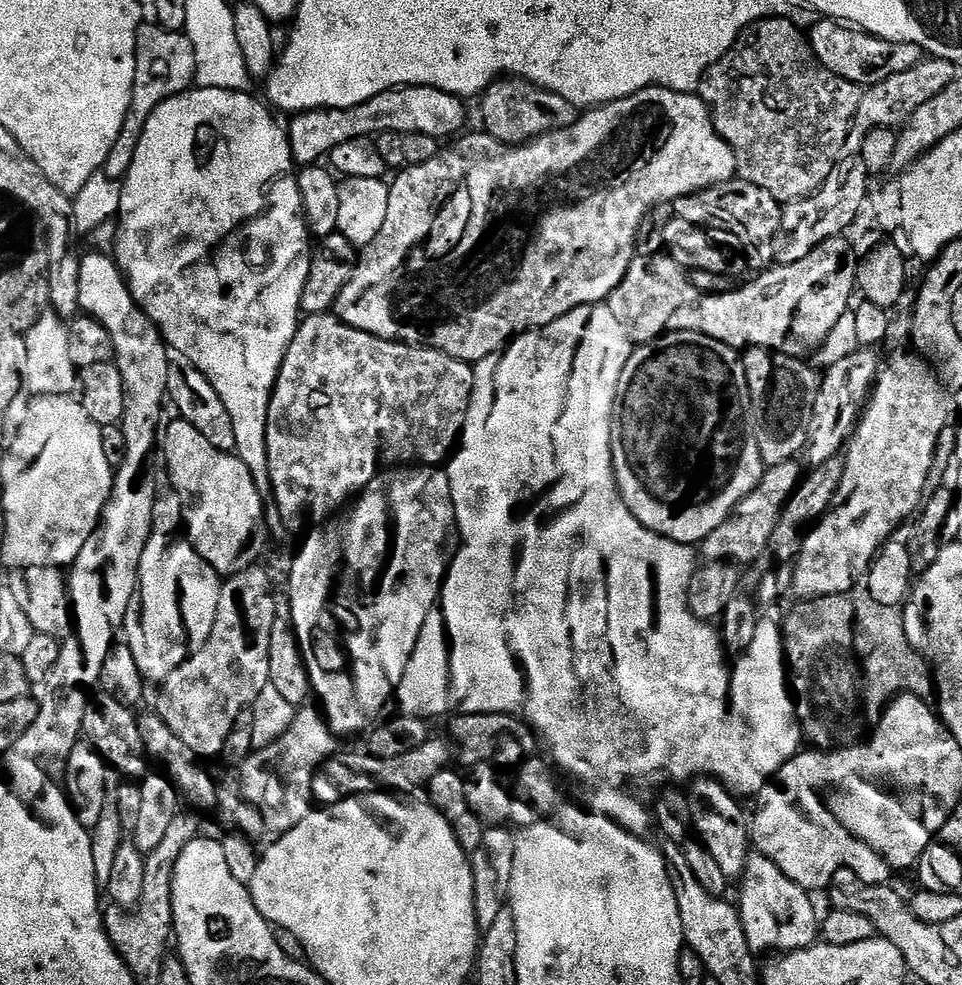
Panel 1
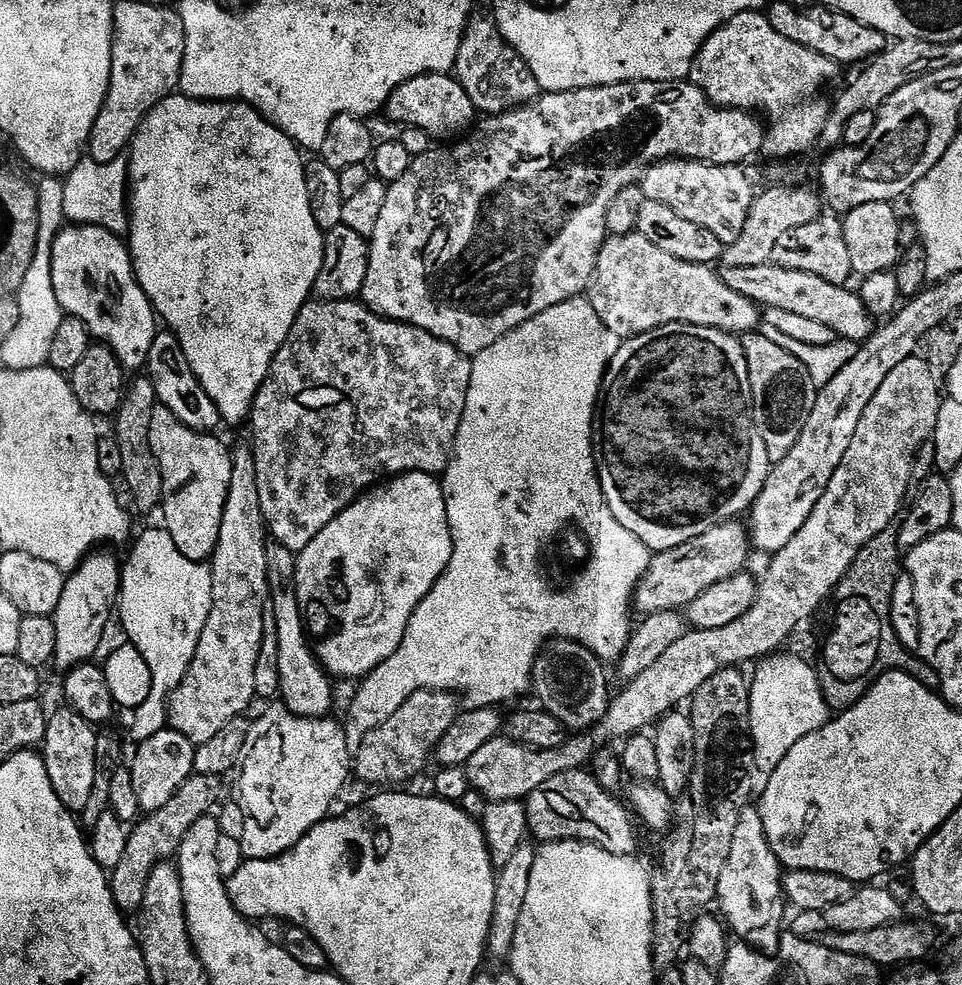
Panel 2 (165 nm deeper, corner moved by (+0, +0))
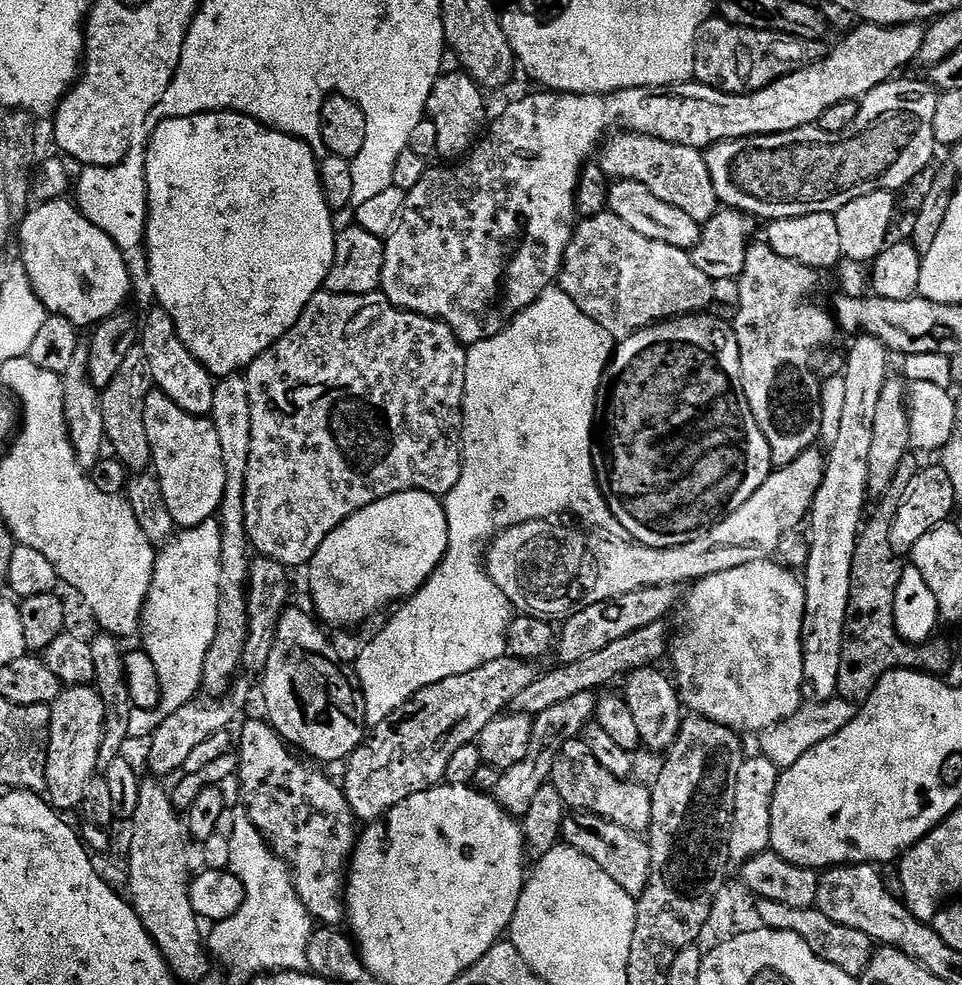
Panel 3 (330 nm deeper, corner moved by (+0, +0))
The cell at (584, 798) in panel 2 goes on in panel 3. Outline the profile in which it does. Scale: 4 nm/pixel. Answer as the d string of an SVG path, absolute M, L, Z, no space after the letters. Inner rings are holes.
M580 810L565 815L562 840L567 847L577 848L598 862L598 866L602 866L602 870L606 870L606 874L610 874L610 878L614 878L614 882L618 882L618 886L622 886L622 890L626 890L632 897L638 898L646 890L652 874L652 850L643 835L626 830L610 820L603 820L593 812Z

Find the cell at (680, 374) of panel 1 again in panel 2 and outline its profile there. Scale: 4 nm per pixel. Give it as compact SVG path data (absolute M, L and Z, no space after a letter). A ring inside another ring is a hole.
M663 324L640 336L625 339L618 354L614 354L609 362L608 372L604 375L602 407L598 412L598 420L599 423L600 420L604 423L604 441L601 444L599 441L598 444L598 471L606 502L614 518L618 518L618 522L626 526L630 534L637 536L653 554L674 550L674 546L682 546L682 542L690 542L690 538L698 538L698 534L706 534L706 530L714 526L743 517L743 512L745 515L758 498L770 471L766 442L762 442L762 434L758 434L752 421L752 391L744 345L735 335L719 332L717 328L693 324Z

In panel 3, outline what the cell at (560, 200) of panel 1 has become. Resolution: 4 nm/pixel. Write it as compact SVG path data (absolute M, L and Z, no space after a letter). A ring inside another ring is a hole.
M864 22L859 26L861 28L854 29L837 48L833 47L824 60L819 60L816 64L792 72L762 90L743 92L740 96L734 96L731 92L719 92L717 88L711 88L699 82L685 82L670 84L666 88L623 88L617 92L605 92L599 96L594 94L579 96L576 92L536 90L540 92L514 101L493 122L492 133L488 137L485 135L459 163L455 166L444 166L448 168L429 167L422 174L422 178L418 178L418 186L414 186L405 195L400 216L396 219L392 231L388 233L384 240L384 265L382 266L380 288L385 298L396 308L405 308L408 312L432 316L436 320L441 320L443 324L448 324L452 327L453 334L465 346L477 344L494 334L498 334L518 313L530 307L547 288L553 287L559 281L560 272L564 269L564 255L569 242L572 240L574 225L578 220L576 187L580 185L580 173L584 171L586 165L593 159L594 153L601 147L606 134L611 133L613 129L619 126L621 129L630 132L637 132L650 138L658 138L662 142L674 142L678 146L690 146L691 148L707 150L714 144L721 144L724 140L741 140L747 136L773 136L779 132L789 132L795 128L806 128L815 125L822 118L822 114L826 114L826 110L830 110L830 106L838 106L838 102L846 102L847 100L859 101L878 85L887 84L899 73L896 72L899 68L906 67L911 60L915 61L919 57L922 38L924 37L924 28L920 24L893 24L889 26L887 24Z

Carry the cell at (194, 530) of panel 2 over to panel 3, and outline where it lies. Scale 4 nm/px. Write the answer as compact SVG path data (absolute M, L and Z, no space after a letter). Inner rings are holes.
M159 390L148 393L144 402L144 421L146 422L146 438L150 438L150 454L155 479L160 482L160 489L166 502L166 510L170 510L173 525L181 529L197 528L202 522L213 519L220 511L220 503L226 490L226 466L222 462L222 445L218 442L218 430L214 430L208 416L195 416Z

